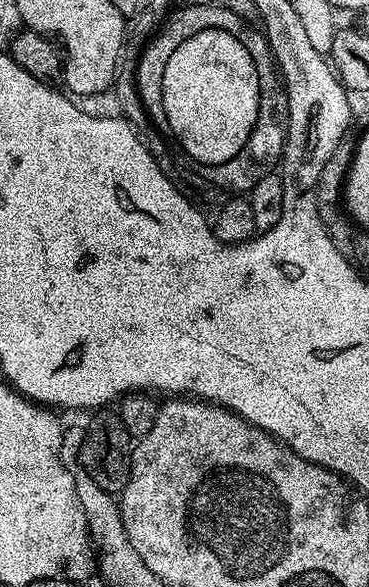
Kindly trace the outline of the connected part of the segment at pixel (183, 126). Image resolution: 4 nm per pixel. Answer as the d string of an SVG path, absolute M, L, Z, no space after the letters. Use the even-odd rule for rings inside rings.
M204 30L200 34L192 34L192 38L188 38L188 42L181 44L175 52L172 53L172 59L168 61L168 66L164 70L164 90L162 91L164 98L164 114L166 115L165 127L170 128L172 135L178 139L178 144L201 166L209 166L212 164L226 163L232 158L236 158L244 144L250 139L254 125L256 125L258 99L261 97L260 77L256 66L252 62L252 54L248 54L248 50L238 41L237 36L233 36L230 32L224 30Z

